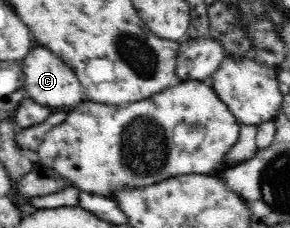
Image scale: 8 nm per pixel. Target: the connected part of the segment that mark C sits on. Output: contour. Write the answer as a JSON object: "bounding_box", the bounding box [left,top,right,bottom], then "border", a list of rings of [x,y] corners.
{"bounding_box":[19,46,85,108],"border":[[[41,46],[33,47],[31,52],[21,60],[19,66],[25,72],[25,90],[27,90],[29,98],[33,98],[37,104],[57,108],[59,106],[75,106],[85,100],[83,88],[77,80],[77,76],[73,74],[73,70],[69,66],[65,66],[65,62],[61,62],[49,50],[45,50]]]}

